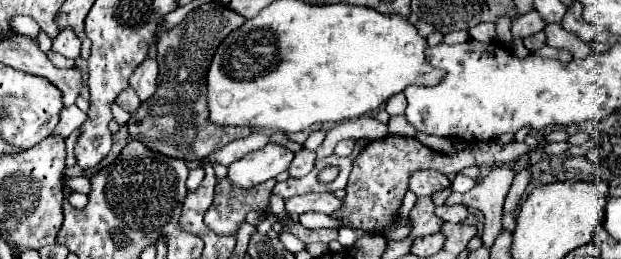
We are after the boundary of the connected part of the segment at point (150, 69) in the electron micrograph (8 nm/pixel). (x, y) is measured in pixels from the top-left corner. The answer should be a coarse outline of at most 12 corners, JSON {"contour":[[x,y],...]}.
{"contour":[[143,61],[131,75],[129,85],[141,101],[157,91],[157,61]]}

